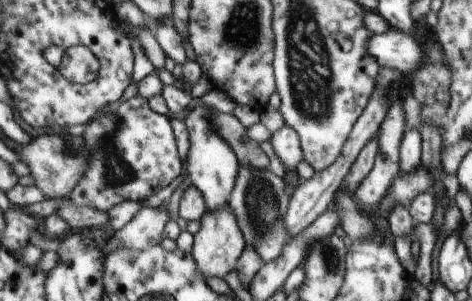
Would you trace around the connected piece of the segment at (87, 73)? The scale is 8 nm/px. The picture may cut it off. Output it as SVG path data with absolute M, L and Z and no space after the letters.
M85 45L66 50L63 61L58 67L64 77L79 84L89 84L100 78L101 61Z

